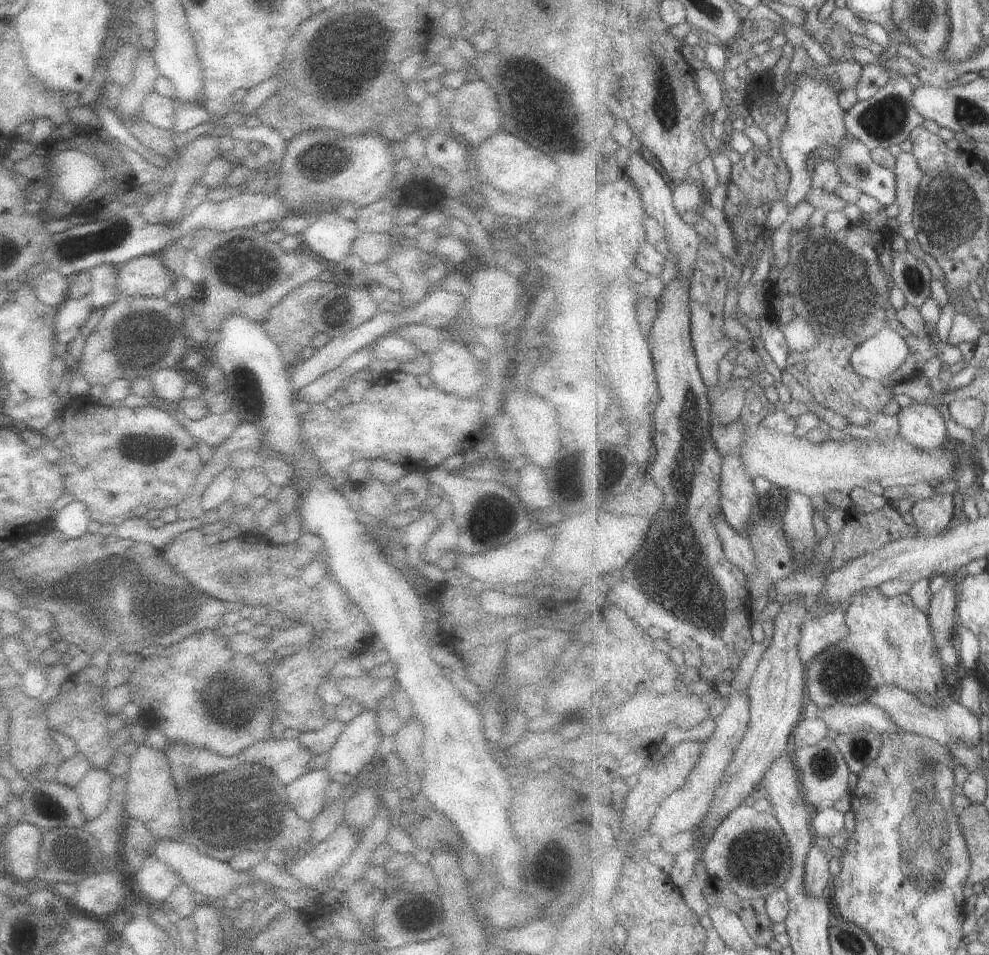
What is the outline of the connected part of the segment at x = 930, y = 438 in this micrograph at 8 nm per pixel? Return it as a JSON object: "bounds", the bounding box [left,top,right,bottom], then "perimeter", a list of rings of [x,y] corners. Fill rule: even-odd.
{"bounds":[899,401,951,452],"perimeter":[[[917,401],[916,404],[910,404],[908,408],[902,408],[899,417],[902,424],[901,436],[922,452],[934,452],[951,441],[948,436],[948,424],[946,424],[950,415],[941,407]]]}

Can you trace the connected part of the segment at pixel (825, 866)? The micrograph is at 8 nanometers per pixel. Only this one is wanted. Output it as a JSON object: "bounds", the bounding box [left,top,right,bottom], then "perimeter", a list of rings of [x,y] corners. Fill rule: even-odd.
{"bounds":[806,842,836,898],"perimeter":[[[816,842],[807,858],[806,888],[816,898],[828,897],[828,888],[832,886],[830,882],[832,878],[836,878],[830,866],[832,857],[830,851],[826,852]]]}

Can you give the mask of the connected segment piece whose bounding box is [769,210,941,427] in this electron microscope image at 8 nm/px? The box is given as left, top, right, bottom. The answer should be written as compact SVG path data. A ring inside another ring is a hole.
M882 210L878 214L867 213L861 221L856 224L852 223L848 229L841 231L830 230L821 226L806 226L804 230L792 234L791 238L791 259L790 264L781 272L777 282L769 294L770 316L779 322L782 326L792 324L794 318L806 316L808 320L822 318L826 316L826 322L816 323L819 337L822 338L822 356L812 358L812 352L791 352L788 372L792 375L813 395L813 398L824 408L829 408L835 413L844 416L851 424L868 427L870 420L874 420L880 413L884 413L886 406L891 402L898 400L896 386L909 378L920 374L926 364L940 353L940 344L934 338L928 336L916 336L910 332L903 322L898 318L897 308L893 305L890 292L890 276L884 268L881 261L878 244L884 242L893 242L896 233L888 224L888 212ZM888 327L897 330L906 338L912 354L908 360L893 372L888 378L876 380L876 378L866 378L860 376L854 366L852 366L853 354L860 345L875 337L881 330Z

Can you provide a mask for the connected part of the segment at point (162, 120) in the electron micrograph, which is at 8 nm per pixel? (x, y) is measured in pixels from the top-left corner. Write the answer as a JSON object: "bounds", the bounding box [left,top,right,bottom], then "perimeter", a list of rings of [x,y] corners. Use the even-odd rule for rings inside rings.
{"bounds":[141,90,176,131],"perimeter":[[[156,90],[147,96],[141,108],[142,118],[145,118],[156,128],[172,131],[176,124],[176,105],[174,99],[158,94]]]}

